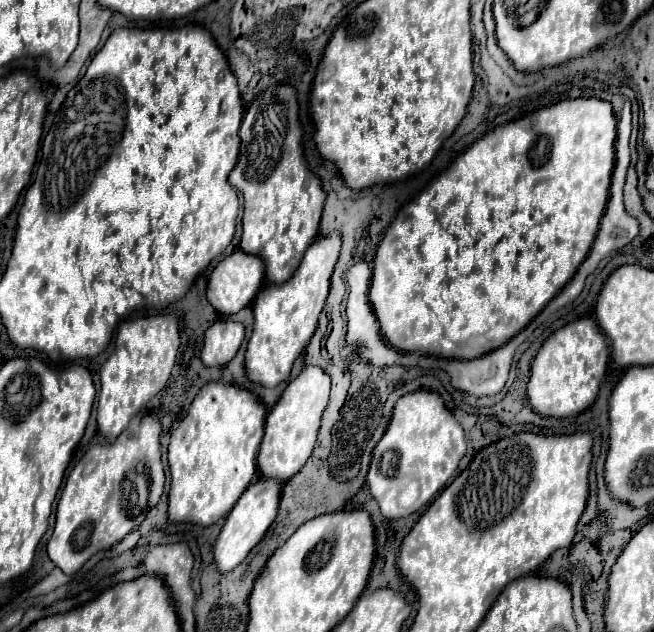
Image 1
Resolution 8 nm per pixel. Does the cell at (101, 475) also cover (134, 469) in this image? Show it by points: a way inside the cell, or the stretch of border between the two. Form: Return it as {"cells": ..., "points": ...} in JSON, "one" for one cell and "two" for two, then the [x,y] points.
{"cells":"one","points":[[103,467]]}

